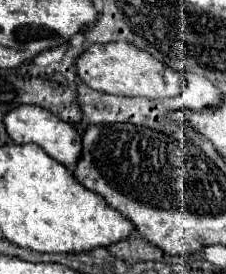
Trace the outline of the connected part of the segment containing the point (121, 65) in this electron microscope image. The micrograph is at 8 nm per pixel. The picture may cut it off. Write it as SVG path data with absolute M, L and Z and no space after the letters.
M109 42L109 44L91 44L77 60L75 60L77 78L103 92L119 94L119 96L145 96L145 98L171 98L179 96L183 90L183 76L155 60L145 50L131 46L127 42Z

